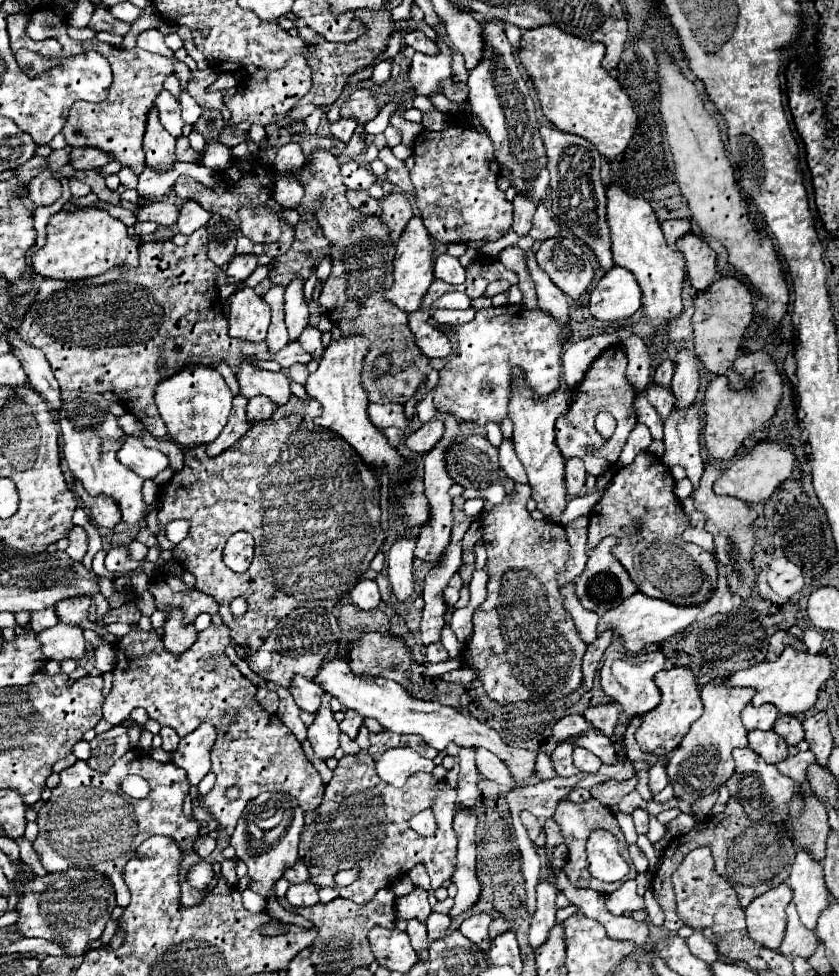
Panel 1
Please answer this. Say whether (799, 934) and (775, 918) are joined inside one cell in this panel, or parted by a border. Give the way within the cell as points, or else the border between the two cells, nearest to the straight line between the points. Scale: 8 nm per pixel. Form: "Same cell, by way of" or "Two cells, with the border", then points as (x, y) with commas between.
Two cells, with the border (778, 951), (779, 947), (781, 946), (782, 940), (784, 939), (787, 928), (786, 910), (792, 902)

